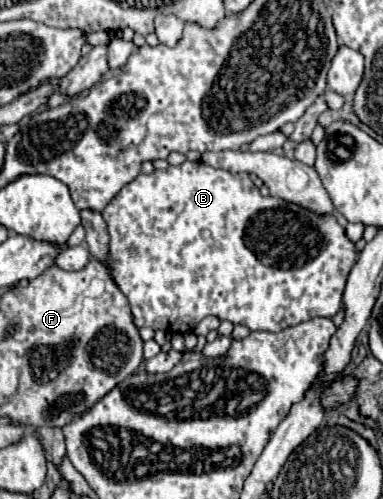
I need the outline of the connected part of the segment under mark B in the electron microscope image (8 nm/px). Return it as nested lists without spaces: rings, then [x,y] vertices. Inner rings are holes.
[[[184,162],[180,166],[168,166],[164,170],[154,170],[152,174],[138,174],[130,184],[126,184],[118,196],[114,196],[108,206],[102,210],[102,218],[108,224],[108,254],[106,254],[106,266],[110,270],[112,280],[122,290],[122,294],[128,298],[132,306],[132,316],[142,320],[142,326],[148,326],[152,330],[166,330],[168,334],[186,334],[194,330],[194,326],[208,314],[218,316],[220,320],[230,320],[232,324],[244,324],[250,330],[266,330],[266,332],[280,332],[284,328],[296,326],[300,322],[306,322],[316,316],[332,318],[342,308],[342,292],[346,286],[346,278],[350,274],[350,268],[356,262],[356,246],[346,236],[344,228],[338,224],[334,214],[314,214],[308,208],[302,208],[298,204],[286,202],[282,198],[268,196],[264,198],[260,190],[254,186],[250,176],[244,174],[230,174],[220,168],[212,168],[202,162]]]

